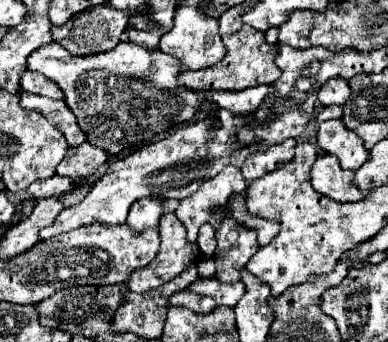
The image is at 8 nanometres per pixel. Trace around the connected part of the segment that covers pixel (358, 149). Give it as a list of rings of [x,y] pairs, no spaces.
[[[326,120],[318,126],[318,148],[338,156],[340,166],[346,170],[358,170],[370,156],[360,136],[350,132],[342,120]]]

